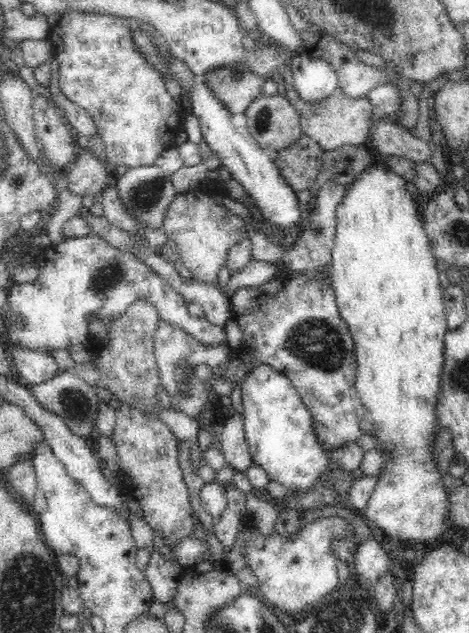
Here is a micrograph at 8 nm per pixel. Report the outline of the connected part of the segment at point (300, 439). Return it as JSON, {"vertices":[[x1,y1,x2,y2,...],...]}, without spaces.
{"vertices":[[268,364,253,369,241,385,243,420,248,453,252,464,266,470,269,481,277,481,291,495,314,489,318,479,329,467,328,452,316,439,313,415,304,406,292,381]]}

